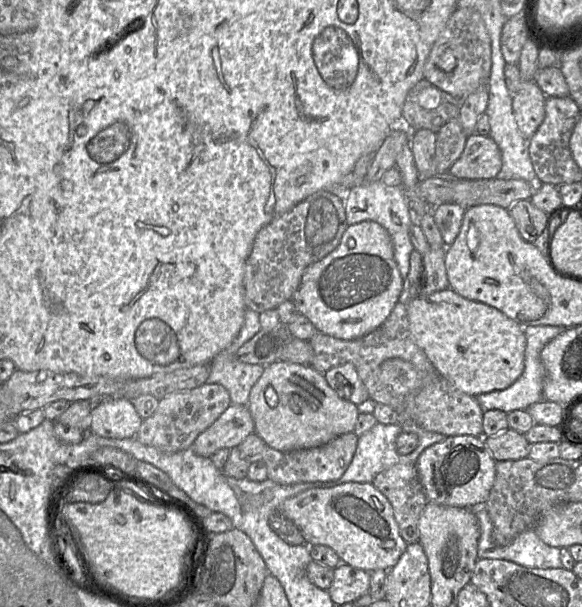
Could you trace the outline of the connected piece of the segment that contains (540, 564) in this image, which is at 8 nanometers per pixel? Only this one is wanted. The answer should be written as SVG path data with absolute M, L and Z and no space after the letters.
M485 504L470 508L480 527L478 559L503 559L527 568L557 569L562 567L560 549L544 543L534 529L519 534L507 546L497 546L493 542L493 524Z

